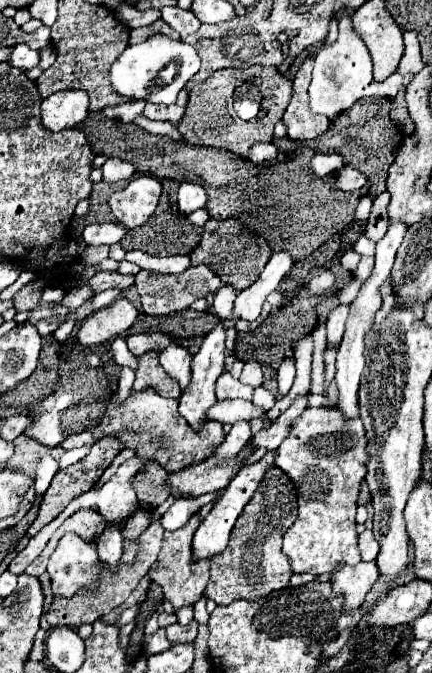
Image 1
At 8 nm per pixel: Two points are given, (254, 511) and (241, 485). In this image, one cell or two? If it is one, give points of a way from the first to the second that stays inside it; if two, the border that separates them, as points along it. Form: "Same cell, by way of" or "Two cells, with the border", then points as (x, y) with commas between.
Two cells, with the border (210, 558), (222, 553), (227, 548), (231, 531), (239, 515), (255, 494), (266, 470), (274, 466)

